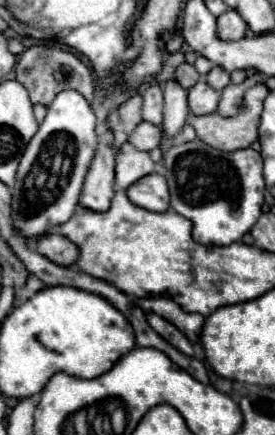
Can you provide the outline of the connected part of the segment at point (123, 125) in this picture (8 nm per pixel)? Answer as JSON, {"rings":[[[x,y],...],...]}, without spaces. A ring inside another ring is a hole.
{"rings":[[[133,95],[107,119],[107,125],[115,131],[115,147],[121,147],[141,121],[141,95]]]}

